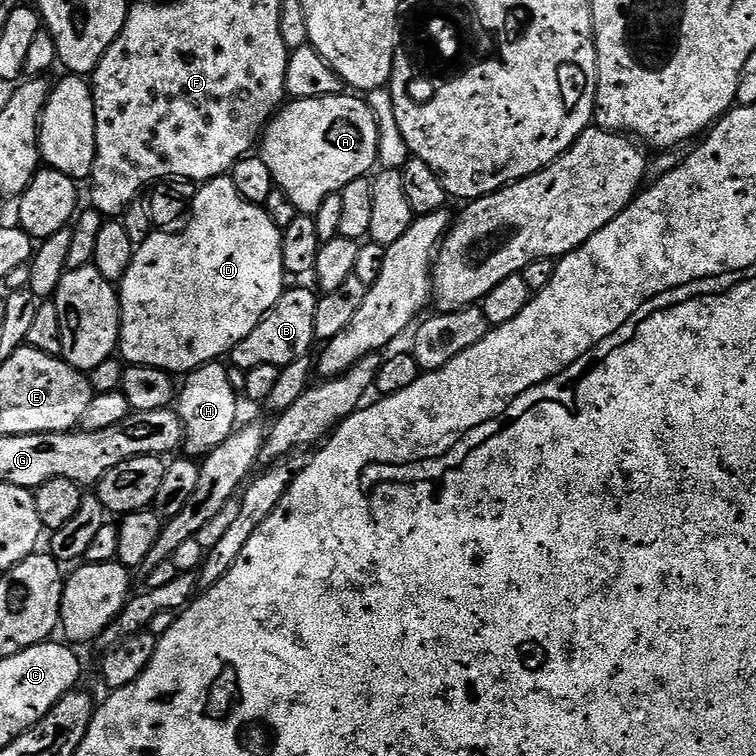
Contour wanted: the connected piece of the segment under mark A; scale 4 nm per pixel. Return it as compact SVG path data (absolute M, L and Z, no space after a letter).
M356 94L292 100L285 103L268 121L258 144L258 155L262 162L266 162L270 174L274 174L276 187L282 189L286 198L290 198L290 202L294 202L297 213L300 214L314 214L326 198L337 195L343 188L350 186L350 182L365 179L377 167L377 154L376 119L367 99Z

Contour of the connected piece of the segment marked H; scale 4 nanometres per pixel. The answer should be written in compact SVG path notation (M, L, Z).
M213 362L203 364L183 377L182 387L178 392L178 399L174 404L174 411L180 417L180 424L184 427L183 451L189 457L203 458L213 452L237 427L236 400L238 394L230 386L227 377L227 367L223 363Z

